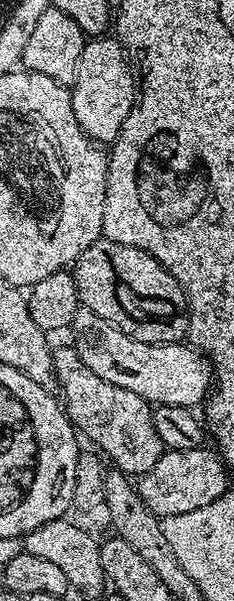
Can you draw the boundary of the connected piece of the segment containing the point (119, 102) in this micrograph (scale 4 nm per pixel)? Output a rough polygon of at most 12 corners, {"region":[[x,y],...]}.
{"region":[[92,36],[70,89],[97,144],[115,142],[138,89],[115,37]]}

